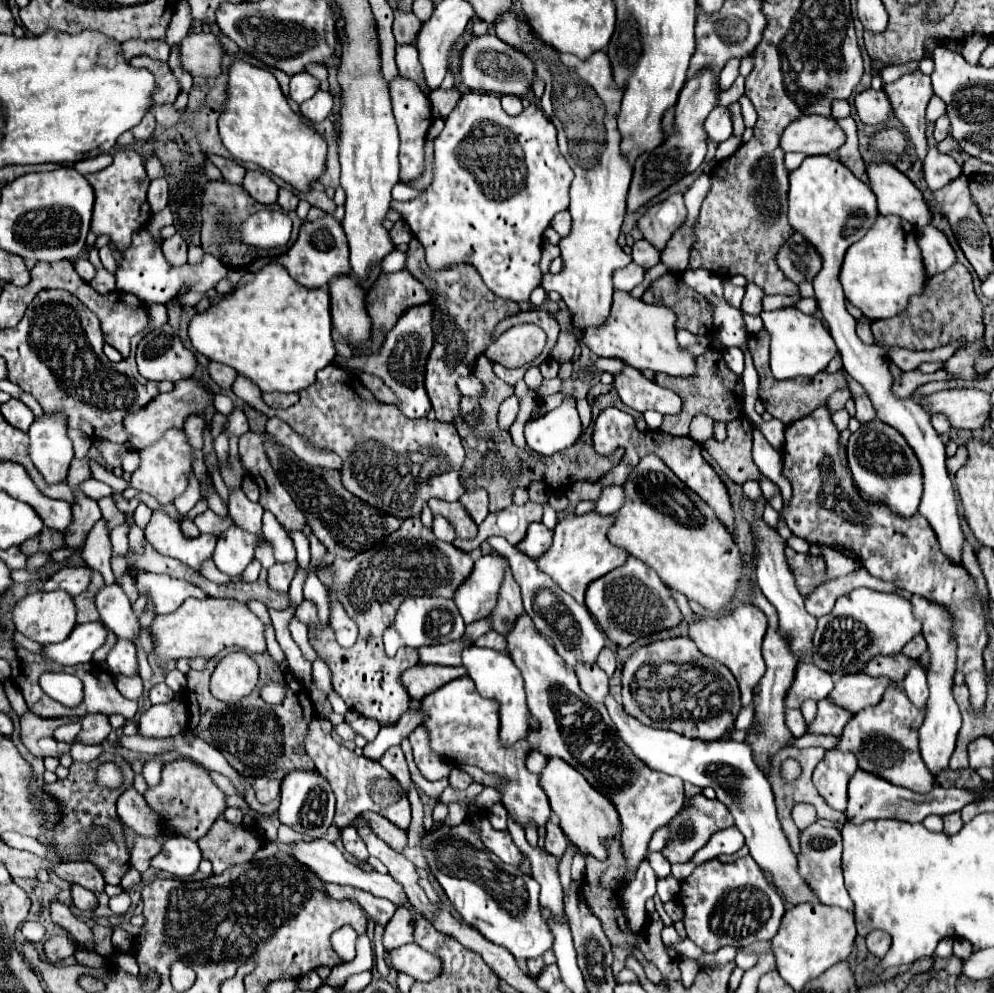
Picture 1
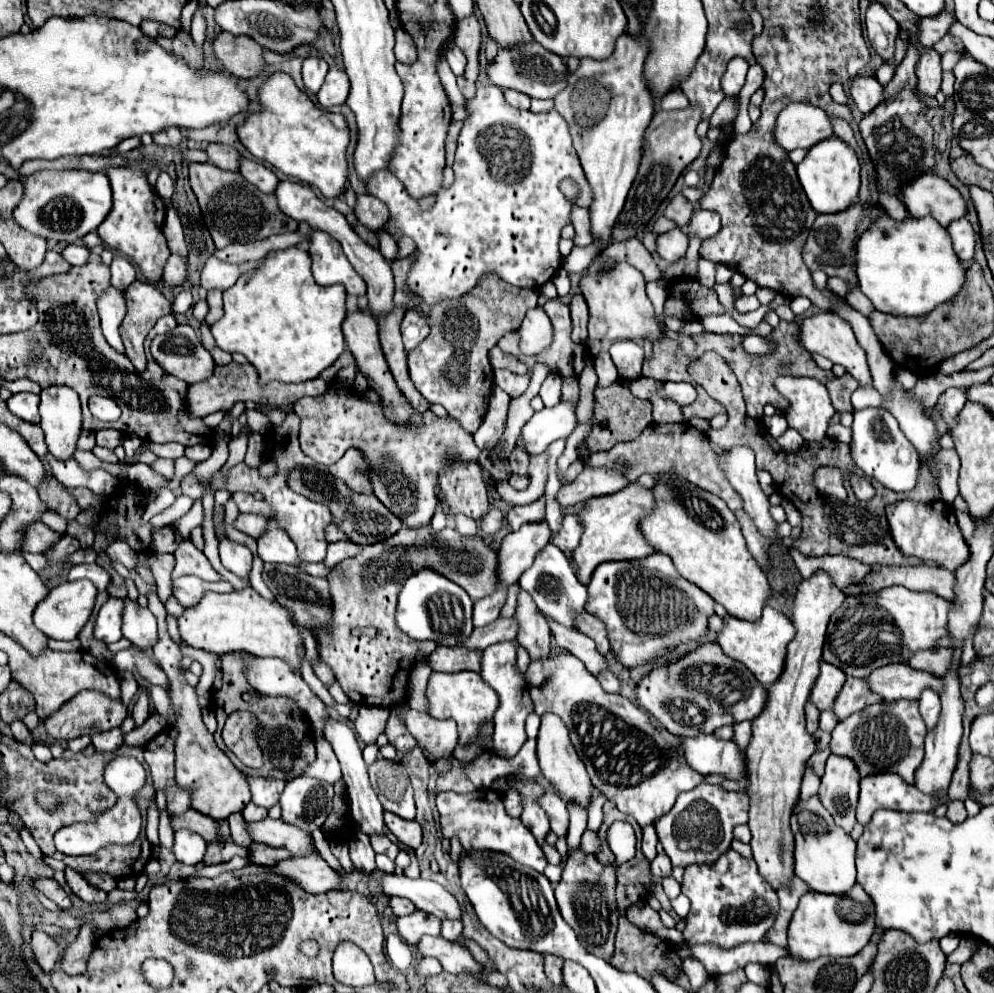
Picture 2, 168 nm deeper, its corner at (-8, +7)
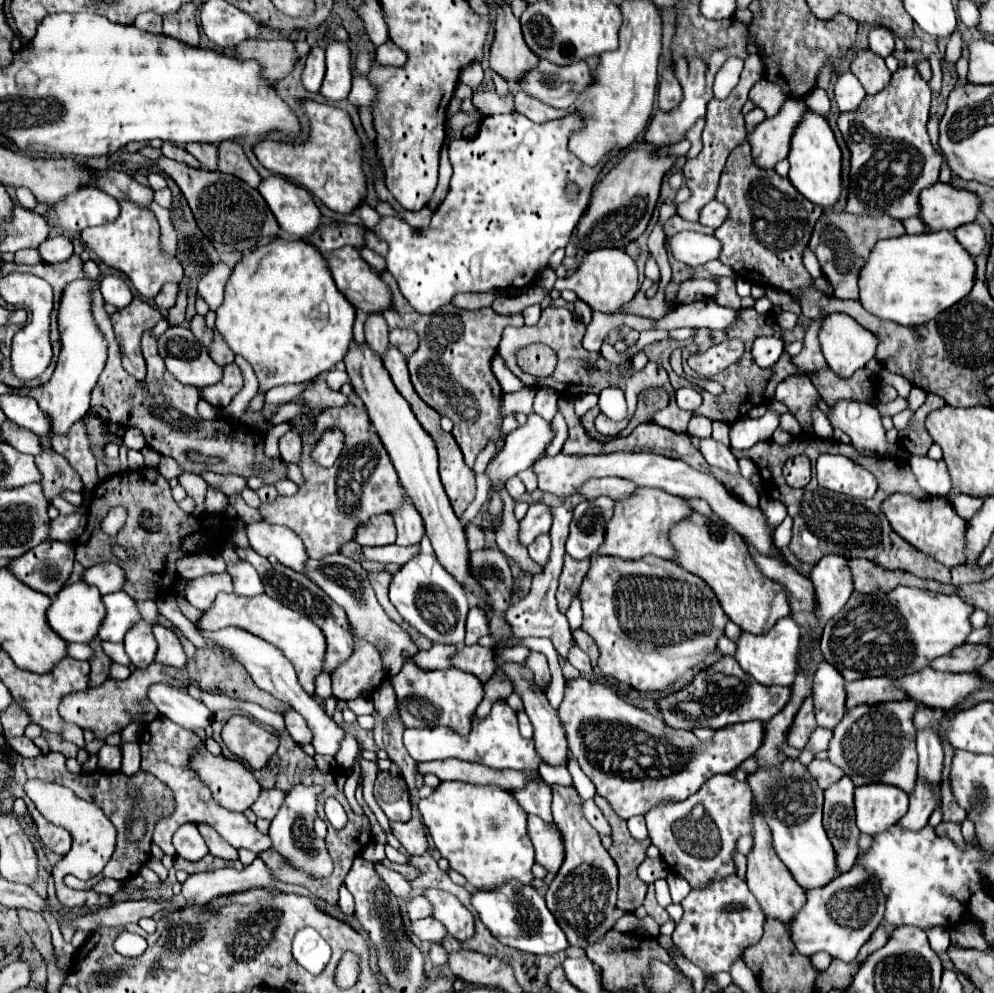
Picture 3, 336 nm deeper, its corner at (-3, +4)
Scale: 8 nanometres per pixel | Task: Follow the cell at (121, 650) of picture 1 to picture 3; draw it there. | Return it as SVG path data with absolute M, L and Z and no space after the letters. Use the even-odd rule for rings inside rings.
M155 683L149 687L149 699L155 703L161 715L189 731L207 729L213 723L211 711L199 699L193 699L187 691L179 691L177 687Z

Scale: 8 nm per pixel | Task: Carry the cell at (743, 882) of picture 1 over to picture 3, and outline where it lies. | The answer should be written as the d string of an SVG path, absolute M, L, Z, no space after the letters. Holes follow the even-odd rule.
M737 875L711 881L707 889L693 889L681 901L681 907L685 913L673 931L673 943L705 973L729 971L731 963L763 935L765 915L759 909L759 901L749 891L745 879Z

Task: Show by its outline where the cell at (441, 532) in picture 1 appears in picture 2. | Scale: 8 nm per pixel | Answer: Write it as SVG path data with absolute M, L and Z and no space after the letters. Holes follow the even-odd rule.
M464 514L452 516L452 528L456 528L456 530L458 530L460 534L464 534L464 536L474 536L474 534L478 534L478 522L472 520L472 518L468 518L468 516L464 516Z

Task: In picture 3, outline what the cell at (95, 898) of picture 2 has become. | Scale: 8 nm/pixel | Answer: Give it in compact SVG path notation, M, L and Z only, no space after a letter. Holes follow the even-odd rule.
M27 781L25 785L25 793L27 797L35 803L35 807L39 809L39 813L53 825L65 827L71 837L73 837L73 847L56 865L53 867L53 879L55 879L55 889L57 889L57 897L63 905L67 905L69 909L73 907L102 907L111 902L111 897L105 894L99 894L90 890L69 889L63 883L63 877L66 875L74 875L75 877L95 877L103 871L103 867L107 865L107 861L113 855L113 847L115 847L115 827L111 825L111 821L105 817L105 813L89 801L79 799L75 793L71 793L71 789L63 787L63 785L55 785L55 783L43 783L43 781Z

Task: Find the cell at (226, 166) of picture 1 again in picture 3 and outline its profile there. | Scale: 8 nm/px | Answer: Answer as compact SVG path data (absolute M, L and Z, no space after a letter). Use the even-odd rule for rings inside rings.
M189 143L185 147L207 171L217 171L217 159L219 159L219 149L217 145L211 143Z

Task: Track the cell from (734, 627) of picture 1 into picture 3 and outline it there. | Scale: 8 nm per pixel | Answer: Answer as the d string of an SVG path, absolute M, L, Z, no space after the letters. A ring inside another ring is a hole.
M791 617L779 619L773 629L769 629L763 635L751 635L741 633L739 641L735 643L735 661L741 665L743 671L747 671L755 681L761 685L791 685L797 675L797 653L799 653L799 625Z

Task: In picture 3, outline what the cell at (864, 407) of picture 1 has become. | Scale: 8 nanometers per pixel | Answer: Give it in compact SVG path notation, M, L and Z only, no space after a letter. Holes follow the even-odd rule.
M827 315L819 329L819 345L827 359L827 365L839 377L851 377L857 369L863 369L875 355L877 339L873 333L855 323L849 315Z

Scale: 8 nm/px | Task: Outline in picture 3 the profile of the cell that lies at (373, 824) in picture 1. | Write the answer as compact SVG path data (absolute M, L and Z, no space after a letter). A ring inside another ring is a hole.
M409 819L407 823L389 823L391 833L397 837L397 841L407 849L409 855L421 855L427 849L427 837L425 827L419 819Z

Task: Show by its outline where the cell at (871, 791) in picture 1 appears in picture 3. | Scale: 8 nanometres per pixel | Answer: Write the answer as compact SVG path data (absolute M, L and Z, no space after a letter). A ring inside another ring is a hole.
M887 783L855 787L855 813L861 833L879 833L907 813L909 797L903 789Z

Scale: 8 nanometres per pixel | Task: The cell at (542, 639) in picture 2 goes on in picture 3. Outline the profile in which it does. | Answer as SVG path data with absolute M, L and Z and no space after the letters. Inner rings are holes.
M531 651L527 661L525 661L527 669L531 669L531 673L535 675L535 683L541 687L541 689L547 689L549 681L551 681L551 675L549 675L549 667L547 667L547 657L539 651Z

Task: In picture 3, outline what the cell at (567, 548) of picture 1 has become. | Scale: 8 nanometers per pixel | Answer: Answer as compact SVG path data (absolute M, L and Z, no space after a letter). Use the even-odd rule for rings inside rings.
M637 487L631 497L623 497L615 501L613 517L607 521L605 541L595 551L595 555L613 555L621 559L641 559L645 555L655 555L661 559L673 559L673 547L667 539L669 529L685 519L691 513L691 507L675 495L669 495L663 489L647 489Z

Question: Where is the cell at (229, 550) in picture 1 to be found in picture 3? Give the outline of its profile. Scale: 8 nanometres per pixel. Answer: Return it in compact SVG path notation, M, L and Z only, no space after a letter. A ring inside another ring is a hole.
M245 559L229 563L227 565L227 573L233 579L233 587L235 587L237 595L253 597L253 595L263 593L263 583L261 583L255 567L251 563L247 563Z

